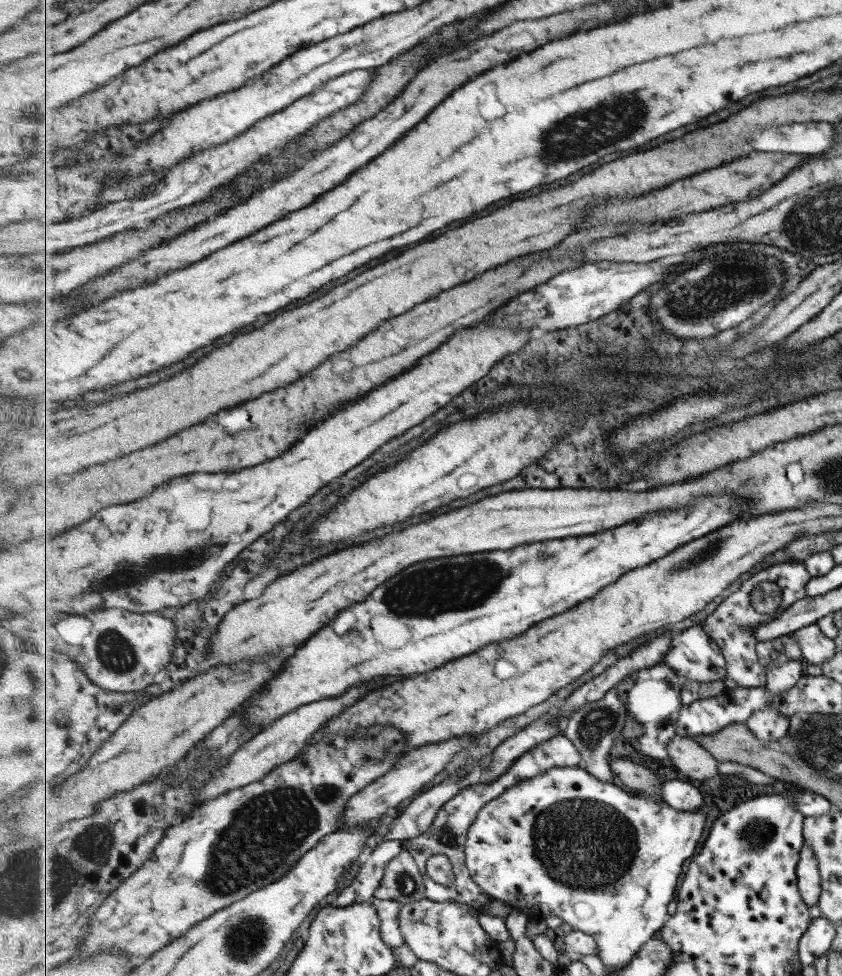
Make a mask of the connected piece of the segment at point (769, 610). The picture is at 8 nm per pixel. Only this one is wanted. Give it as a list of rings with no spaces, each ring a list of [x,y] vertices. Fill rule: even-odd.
[[[783,562],[762,570],[743,583],[737,592],[727,597],[712,615],[701,625],[721,647],[726,660],[726,687],[734,690],[739,687],[763,688],[768,676],[766,666],[759,660],[756,646],[759,642],[752,636],[760,624],[779,618],[789,607],[803,599],[805,584],[811,580],[804,565],[800,562]]]

